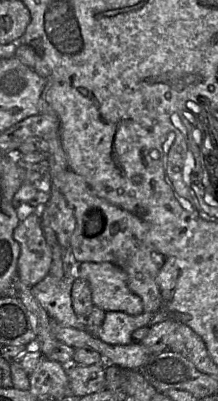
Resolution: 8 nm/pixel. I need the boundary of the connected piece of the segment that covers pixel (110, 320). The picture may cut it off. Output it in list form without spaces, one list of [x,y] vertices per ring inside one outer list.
[[[107,311],[95,337],[110,345],[128,345],[133,342],[133,332],[140,327],[149,327],[154,315],[155,313],[151,312],[129,315],[120,311]]]

